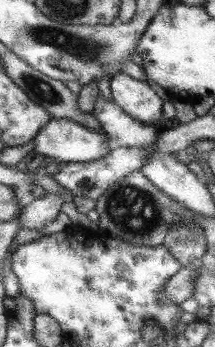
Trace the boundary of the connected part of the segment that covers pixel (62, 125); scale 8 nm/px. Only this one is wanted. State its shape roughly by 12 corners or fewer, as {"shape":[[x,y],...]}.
{"shape":[[50,119],[32,150],[61,163],[110,150],[103,131]]}

